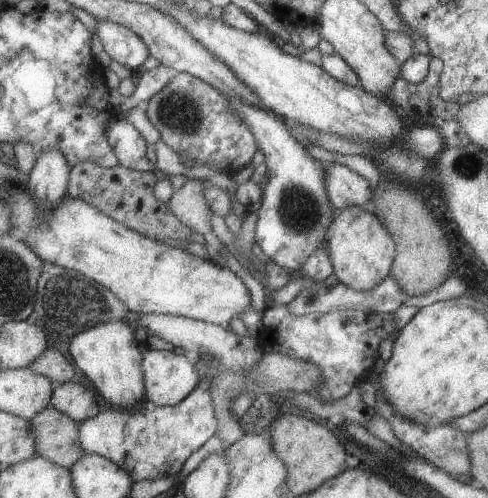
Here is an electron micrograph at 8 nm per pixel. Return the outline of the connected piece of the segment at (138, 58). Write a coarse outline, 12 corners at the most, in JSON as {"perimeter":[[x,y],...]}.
{"perimeter":[[97,20],[92,32],[108,56],[138,68],[150,55],[143,38],[121,24]]}

